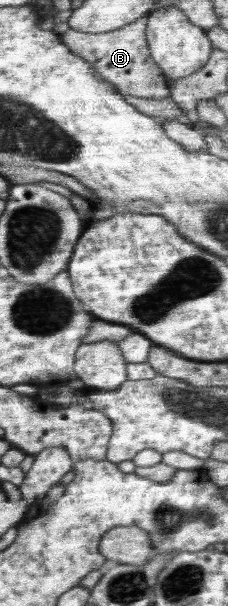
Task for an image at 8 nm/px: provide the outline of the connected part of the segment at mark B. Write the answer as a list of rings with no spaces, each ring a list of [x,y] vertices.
[[[147,16],[138,17],[131,25],[107,33],[85,33],[68,29],[60,39],[74,55],[86,59],[96,67],[98,74],[113,84],[120,95],[132,95],[141,99],[163,99],[169,96],[165,75],[150,55],[147,36]]]

